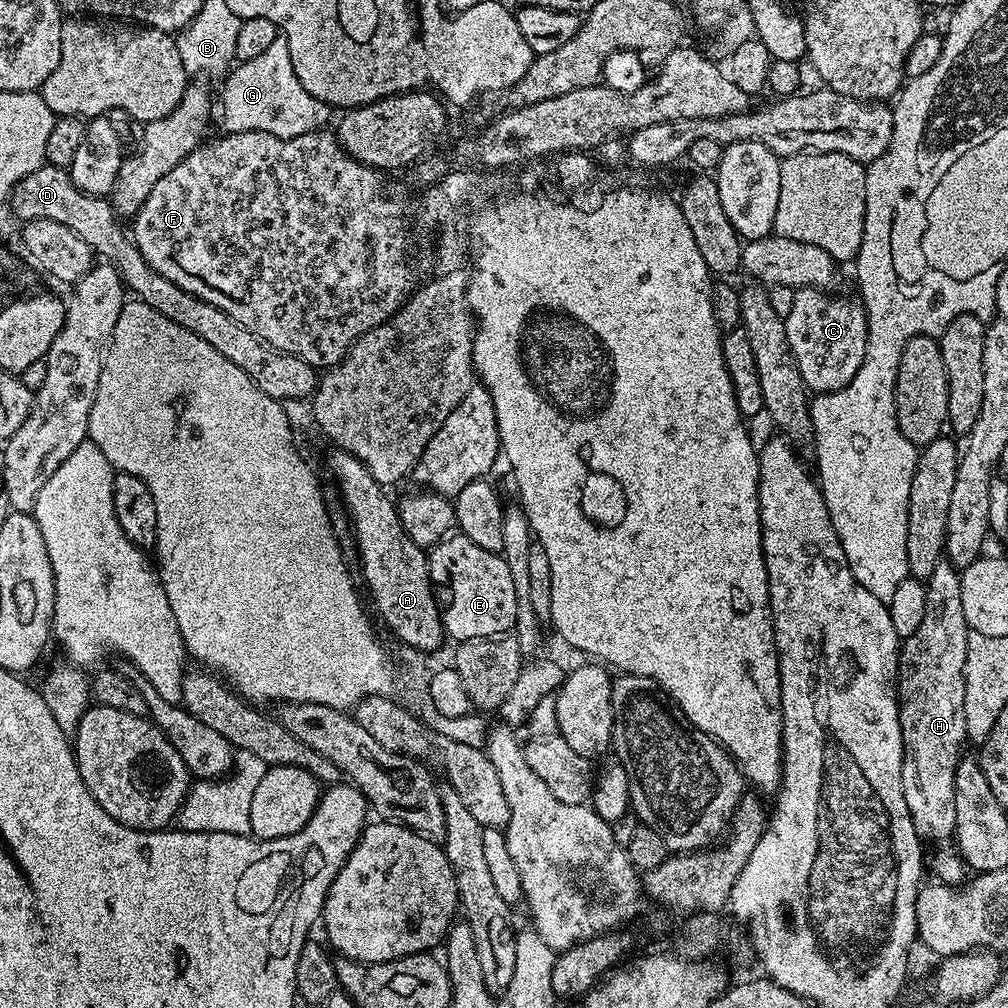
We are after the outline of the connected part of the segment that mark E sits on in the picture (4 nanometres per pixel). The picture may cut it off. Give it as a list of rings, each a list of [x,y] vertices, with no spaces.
[[[453,534],[427,553],[428,572],[444,617],[444,631],[456,642],[503,636],[516,627],[518,598],[503,555],[482,550],[470,538]]]

